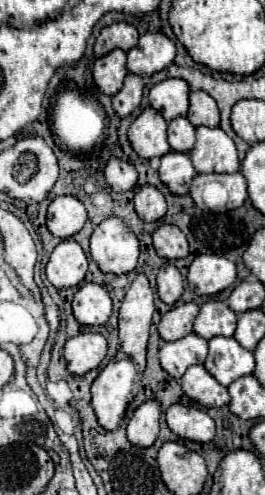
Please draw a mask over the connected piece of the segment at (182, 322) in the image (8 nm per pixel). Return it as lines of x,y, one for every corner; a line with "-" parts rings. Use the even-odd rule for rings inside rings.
195,302
173,306
159,322
159,334
163,340
179,340
181,336
187,336
193,332
193,320
199,312
199,306

